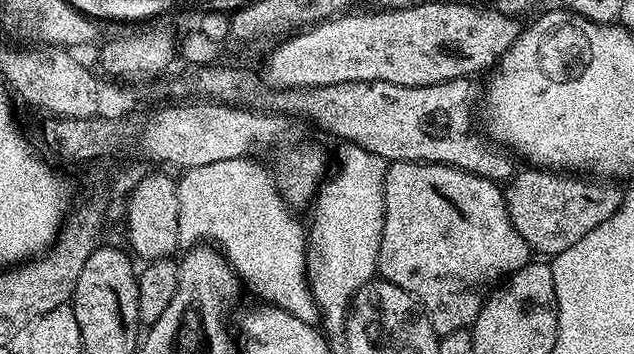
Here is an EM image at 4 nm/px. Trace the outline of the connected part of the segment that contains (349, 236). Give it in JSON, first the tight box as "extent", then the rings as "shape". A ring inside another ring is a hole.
{"extent":[306,144,388,304],"shape":[[[342,144],[339,147],[338,175],[331,182],[325,181],[317,191],[318,207],[314,210],[314,223],[308,226],[306,268],[314,295],[322,304],[349,303],[354,293],[378,274],[378,249],[384,224],[384,180],[388,165],[386,159],[353,144]]]}

